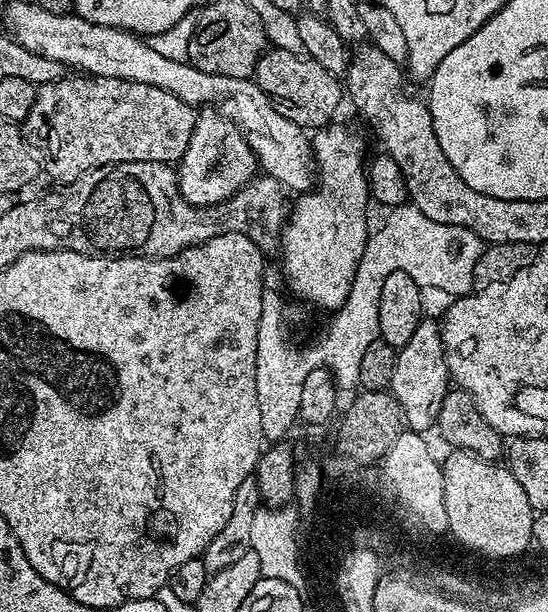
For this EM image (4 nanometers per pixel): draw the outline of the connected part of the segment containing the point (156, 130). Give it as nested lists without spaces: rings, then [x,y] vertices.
[[[66,76],[57,82],[37,87],[35,104],[27,119],[27,138],[30,143],[45,149],[40,165],[54,178],[54,183],[73,182],[92,170],[104,170],[114,164],[152,164],[154,162],[180,162],[192,145],[197,115],[171,96],[118,78],[92,76]]]

